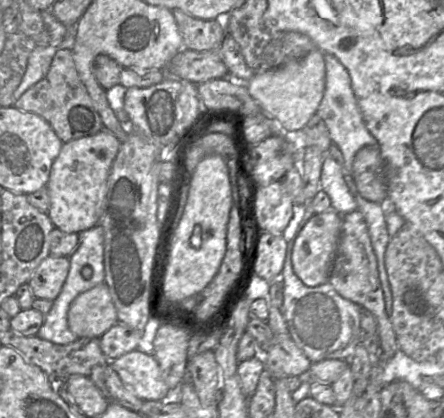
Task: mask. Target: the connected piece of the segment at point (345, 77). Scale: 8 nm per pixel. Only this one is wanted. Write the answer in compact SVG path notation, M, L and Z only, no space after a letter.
M323 53L323 58L325 63L325 88L316 114L325 122L331 142L340 149L343 155L342 166L344 172L352 174L355 154L365 146L377 146L377 141L364 122L347 70L332 54Z

